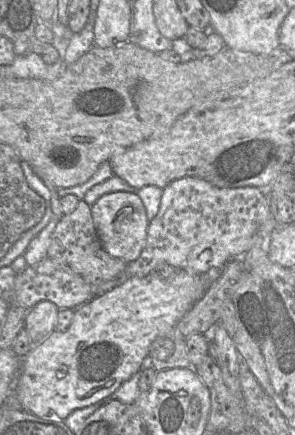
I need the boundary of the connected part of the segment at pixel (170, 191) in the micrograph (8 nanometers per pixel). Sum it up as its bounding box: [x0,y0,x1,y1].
[123,176,271,280]

